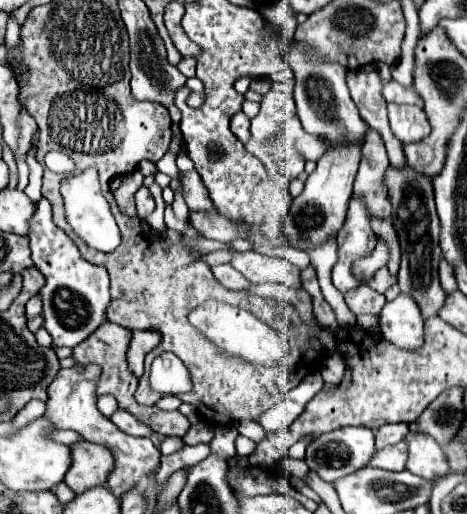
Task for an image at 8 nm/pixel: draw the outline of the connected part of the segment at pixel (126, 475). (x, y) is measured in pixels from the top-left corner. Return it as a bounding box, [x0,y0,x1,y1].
[47,365,159,497]

